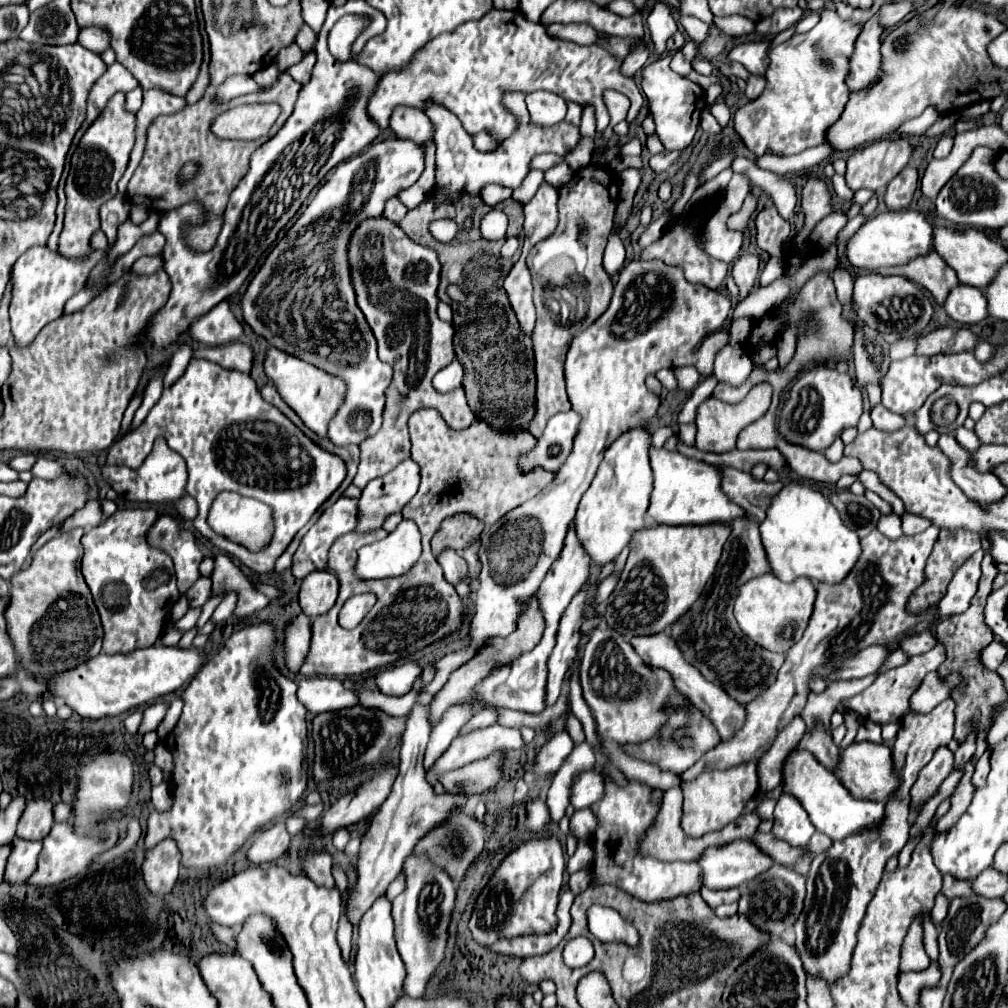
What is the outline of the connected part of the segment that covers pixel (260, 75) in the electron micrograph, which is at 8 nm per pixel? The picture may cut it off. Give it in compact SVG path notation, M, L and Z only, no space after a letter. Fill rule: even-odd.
M270 64L270 66L266 66L264 70L258 70L252 78L260 84L260 86L264 86L264 88L268 88L268 86L272 86L274 82L276 82L276 78L278 78L278 68L274 66L274 64Z

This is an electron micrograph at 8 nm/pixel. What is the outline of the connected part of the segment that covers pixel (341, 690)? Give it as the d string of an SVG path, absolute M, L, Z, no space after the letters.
M302 678L298 682L298 700L312 714L356 704L356 696L344 688L340 678Z

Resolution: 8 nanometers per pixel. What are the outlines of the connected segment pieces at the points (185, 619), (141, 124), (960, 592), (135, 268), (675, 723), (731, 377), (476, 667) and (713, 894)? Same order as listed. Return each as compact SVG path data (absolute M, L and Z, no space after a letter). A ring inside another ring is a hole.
M192 608L192 610L188 610L180 620L176 620L176 622L170 622L170 626L174 626L176 630L182 630L182 632L186 632L186 630L190 630L196 622L198 622L198 618L200 618L200 608Z
M144 90L144 104L138 110L138 128L136 128L136 144L134 150L130 154L130 164L124 172L124 176L120 178L117 187L118 192L124 196L126 194L126 186L134 174L134 170L138 168L142 156L144 156L144 146L146 146L146 136L148 136L148 126L152 124L154 118L158 116L170 116L176 114L180 110L184 110L188 106L186 98L182 96L172 96L172 94L164 94L162 90Z
M978 550L956 570L952 582L948 584L946 596L940 600L940 616L960 614L970 606L970 600L978 590L982 556L984 556L984 552Z
M156 254L156 256L142 256L140 260L136 260L130 268L132 274L136 276L144 276L144 274L154 274L158 270L164 268L164 260L162 260L162 254Z
M696 710L696 718L684 718L684 714L672 714L668 726L664 726L664 738L654 738L652 742L644 742L644 746L636 746L636 750L626 750L626 754L640 758L650 764L658 764L662 770L672 770L674 774L686 772L692 764L696 764L702 754L716 748L720 742L718 730L714 724Z
M724 346L718 352L714 362L714 374L720 382L738 386L740 382L744 382L744 378L748 378L750 372L752 372L752 362L742 348Z
M534 594L534 596L528 600L528 604L524 606L524 610L522 610L522 614L520 614L520 618L518 618L518 622L516 622L516 630L514 630L512 634L508 634L506 638L500 638L500 636L488 638L488 640L482 644L482 648L476 652L474 658L470 658L466 664L462 664L458 670L454 670L454 672L450 674L448 682L444 684L444 688L442 688L438 694L434 694L434 700L432 700L432 704L430 704L430 724L436 724L436 722L442 718L444 710L448 710L448 708L452 708L452 706L456 706L456 704L474 704L474 702L476 702L474 686L476 686L478 682L482 682L484 678L488 678L490 672L492 672L494 668L498 668L500 664L514 662L516 658L520 658L520 654L530 652L532 646L536 646L536 642L540 642L542 632L544 632L544 616L542 616L542 610L540 610L540 604L538 604L538 596Z
M702 888L702 890L700 890L700 896L704 898L704 902L706 902L710 908L716 908L716 906L720 906L720 904L737 902L740 898L740 891L738 888L729 890Z

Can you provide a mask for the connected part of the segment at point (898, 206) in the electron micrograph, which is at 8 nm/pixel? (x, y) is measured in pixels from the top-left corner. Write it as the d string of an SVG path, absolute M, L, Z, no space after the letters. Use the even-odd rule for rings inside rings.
M908 164L890 184L884 196L888 210L904 210L910 206L912 196L918 186L918 172L912 164Z

